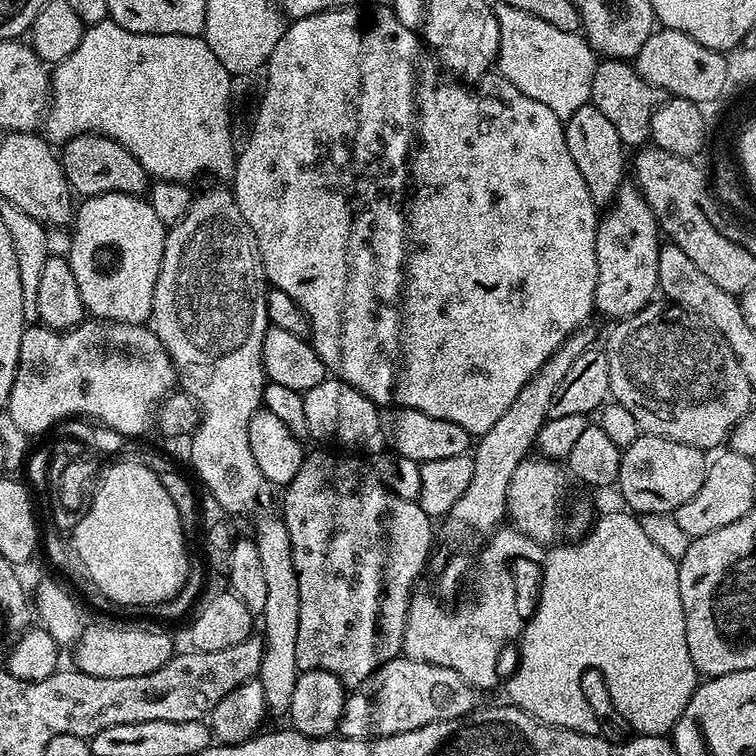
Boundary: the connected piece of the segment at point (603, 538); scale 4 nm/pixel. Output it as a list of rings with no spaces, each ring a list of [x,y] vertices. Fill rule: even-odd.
[[[623,511],[608,512],[601,520],[599,517],[583,538],[568,542],[572,544],[561,543],[543,557],[540,601],[518,637],[520,661],[508,680],[506,700],[544,724],[587,736],[597,735],[601,729],[596,712],[580,685],[580,675],[593,668],[600,672],[617,714],[633,728],[633,733],[667,737],[682,710],[686,710],[698,683],[698,673],[686,646],[678,564],[648,537],[631,511]]]

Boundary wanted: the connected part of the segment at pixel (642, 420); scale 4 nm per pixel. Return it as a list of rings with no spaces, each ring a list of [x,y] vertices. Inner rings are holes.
[[[653,302],[638,314],[611,325],[606,343],[611,399],[634,414],[643,435],[670,438],[705,450],[719,449],[727,441],[734,425],[754,407],[754,390],[750,382],[746,382],[746,374],[742,366],[738,366],[738,358],[734,358],[734,350],[726,346],[726,338],[693,316],[687,308],[679,308],[671,302],[659,303]]]

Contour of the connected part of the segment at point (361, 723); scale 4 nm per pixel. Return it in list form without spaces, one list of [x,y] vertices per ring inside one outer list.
[[[401,654],[345,695],[338,732],[345,740],[370,740],[418,730],[430,722],[457,720],[476,711],[476,696],[477,689],[462,674]]]

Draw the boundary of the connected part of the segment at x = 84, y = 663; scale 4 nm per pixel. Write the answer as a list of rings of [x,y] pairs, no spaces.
[[[96,620],[85,623],[76,639],[75,671],[85,672],[94,678],[134,678],[138,674],[154,674],[174,655],[172,636],[148,624],[123,624],[120,620]]]

